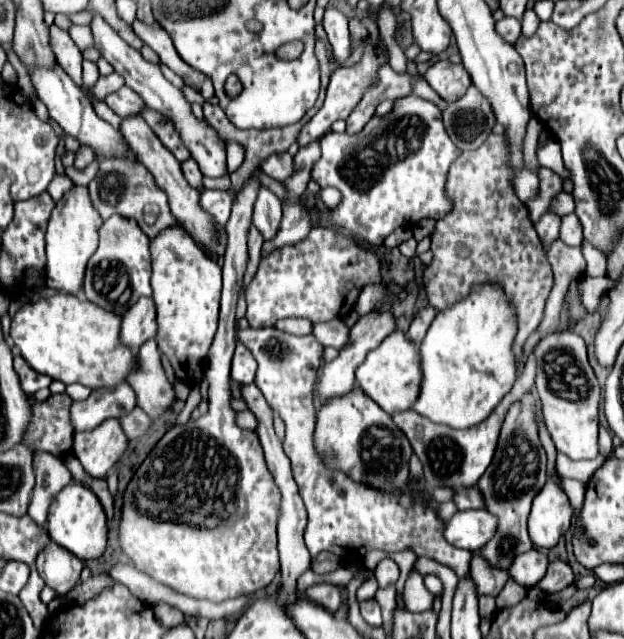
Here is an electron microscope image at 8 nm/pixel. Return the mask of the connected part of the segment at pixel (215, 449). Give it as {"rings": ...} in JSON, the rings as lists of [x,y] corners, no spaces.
{"rings":[[[251,174],[239,192],[235,192],[235,202],[231,218],[225,224],[227,230],[227,250],[223,256],[223,292],[221,292],[221,312],[219,328],[205,356],[203,368],[209,380],[209,412],[197,420],[189,420],[185,426],[173,426],[151,450],[145,462],[135,472],[133,480],[125,490],[123,518],[119,542],[129,560],[153,580],[193,598],[205,598],[211,602],[223,602],[229,598],[249,596],[271,584],[279,572],[277,554],[277,518],[279,518],[279,488],[265,464],[263,448],[253,430],[243,430],[235,424],[235,410],[229,404],[229,372],[231,358],[235,350],[235,306],[239,290],[243,286],[243,276],[249,260],[247,236],[251,228],[253,204],[257,200],[261,182]]]}

